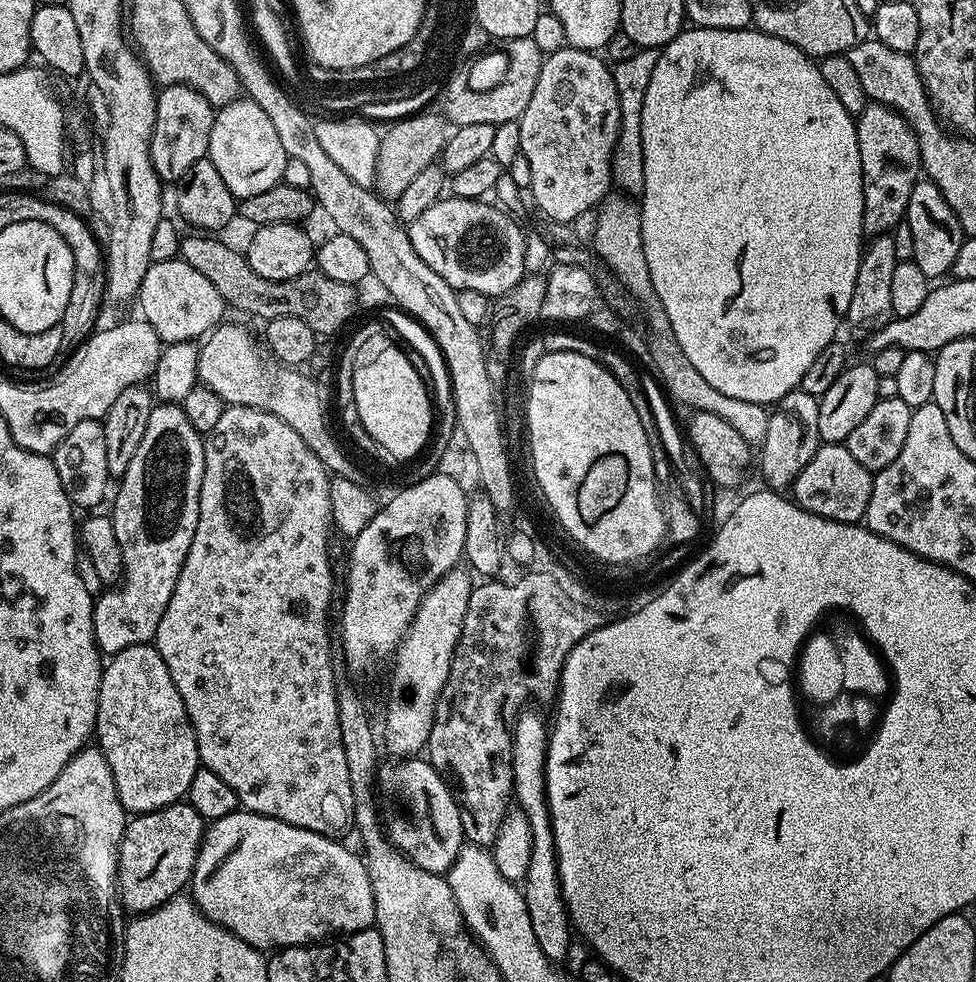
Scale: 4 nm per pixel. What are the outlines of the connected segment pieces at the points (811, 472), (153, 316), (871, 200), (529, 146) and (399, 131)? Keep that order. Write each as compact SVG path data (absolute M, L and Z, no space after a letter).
M821 443L819 450L814 454L814 458L810 458L810 462L806 466L802 466L802 470L798 474L798 478L790 486L791 499L800 508L807 508L808 511L818 514L827 520L834 522L842 522L843 524L860 524L866 514L866 506L870 506L870 492L872 490L873 473L866 470L866 466L862 466L862 462L858 462L858 458L854 458L854 454L850 454L847 443L842 444L825 444Z
M175 259L153 264L142 278L138 301L142 318L154 326L158 338L164 344L173 344L182 340L193 340L212 332L225 319L226 305L222 294L214 290L213 284L198 274L194 266L185 260Z
M869 103L862 114L855 117L860 143L860 159L862 160L862 194L864 195L864 230L869 237L883 236L889 230L905 219L910 202L910 190L914 190L916 181L921 179L922 165L920 162L920 147L914 130L908 124L901 112L888 108L885 104Z
M563 47L545 55L542 74L538 74L534 95L530 97L530 106L526 106L520 115L519 155L530 162L530 193L537 206L549 216L549 221L572 224L583 212L591 213L613 187L612 155L616 139L620 136L620 107L612 68L605 57L581 48Z
M421 111L419 114L409 115L403 119L387 125L383 129L378 146L378 162L376 163L376 178L374 188L385 198L395 198L406 190L406 186L426 166L437 163L438 157L444 151L444 143L450 135L449 125L443 115Z

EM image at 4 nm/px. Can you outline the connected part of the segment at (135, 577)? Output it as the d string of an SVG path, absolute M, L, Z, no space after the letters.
M160 402L153 407L150 420L146 422L146 432L142 434L142 442L138 442L138 450L119 481L120 493L110 509L114 534L118 538L118 546L122 546L124 575L115 586L101 591L92 606L94 638L105 657L116 656L130 646L152 644L156 639L158 622L162 622L162 614L166 614L170 594L174 594L178 574L182 574L182 562L186 562L186 554L198 526L204 441L201 432L190 426L190 418L186 418L180 404Z

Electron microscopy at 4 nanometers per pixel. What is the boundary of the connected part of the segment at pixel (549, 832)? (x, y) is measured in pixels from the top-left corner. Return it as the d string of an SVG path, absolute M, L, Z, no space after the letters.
M531 706L521 709L513 719L511 728L512 734L512 784L515 803L526 814L531 834L530 862L526 867L522 881L522 891L526 902L526 914L530 914L530 926L534 930L534 939L538 946L542 946L542 954L553 962L561 962L568 956L572 948L572 936L574 929L568 918L568 907L564 905L564 895L560 889L560 875L556 860L556 847L554 846L552 819L549 816L549 806L545 794L545 754L548 749L548 726L543 722L541 716Z

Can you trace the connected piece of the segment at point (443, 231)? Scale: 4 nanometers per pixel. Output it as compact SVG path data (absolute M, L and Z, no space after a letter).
M449 195L436 200L428 210L422 210L422 214L407 225L407 230L414 250L418 250L418 258L451 288L478 290L489 298L499 298L525 276L524 259L528 248L515 218L488 202L484 198L467 200Z

